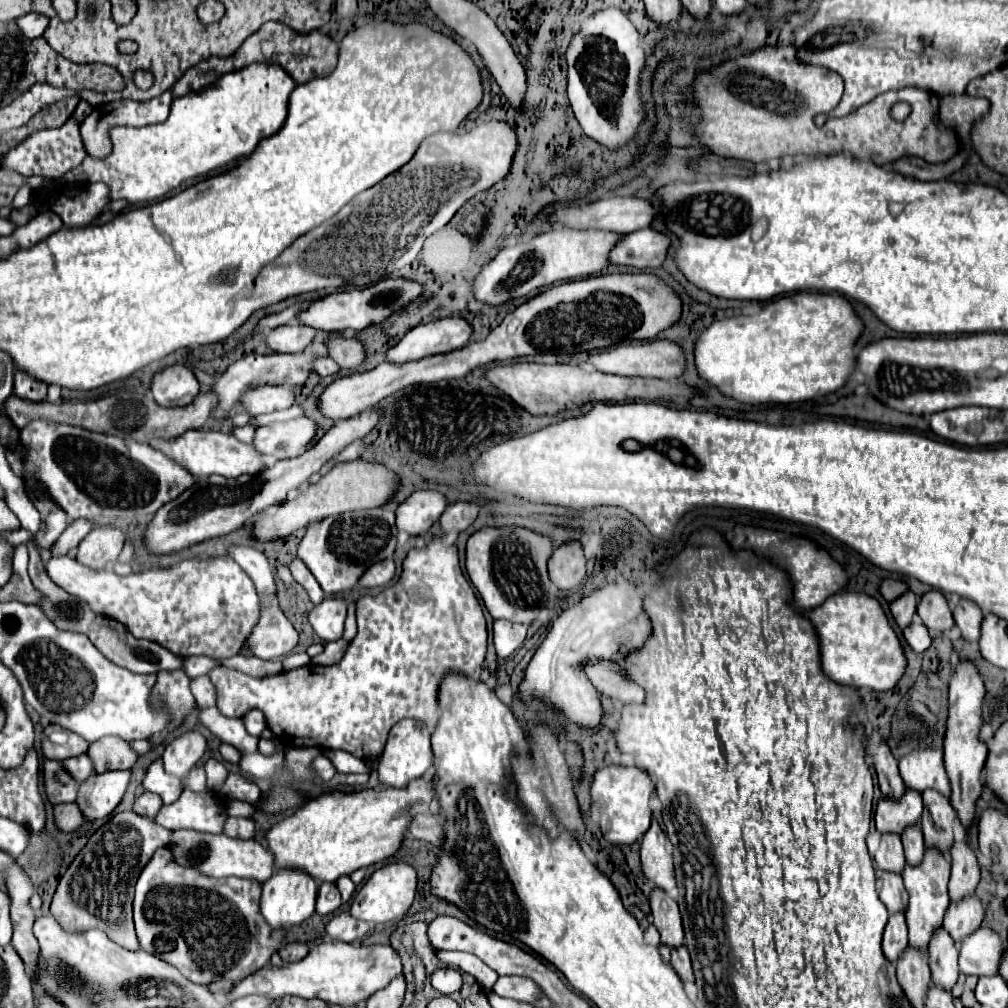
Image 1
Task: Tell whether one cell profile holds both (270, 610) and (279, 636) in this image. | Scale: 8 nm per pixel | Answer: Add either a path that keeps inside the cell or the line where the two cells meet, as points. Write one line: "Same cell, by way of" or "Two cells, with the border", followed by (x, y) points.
Same cell, by way of (283, 625)

